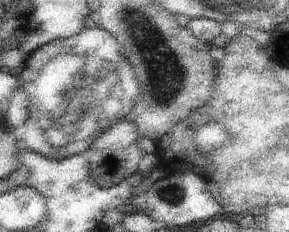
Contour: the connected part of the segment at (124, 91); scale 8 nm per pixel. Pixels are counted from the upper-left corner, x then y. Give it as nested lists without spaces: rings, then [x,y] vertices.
[[[100,27],[53,40],[28,54],[19,78],[30,101],[24,144],[57,160],[86,152],[103,132],[133,112],[141,95],[135,68],[131,68],[123,46]]]

